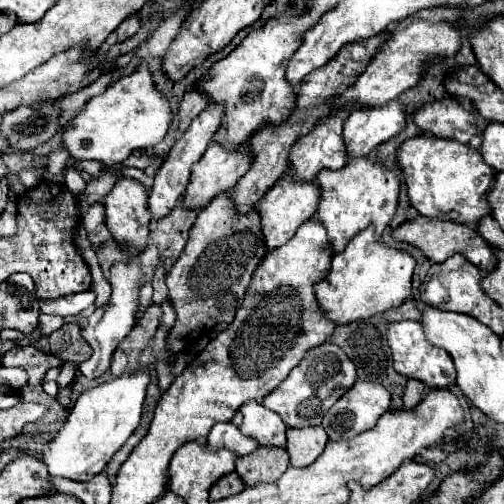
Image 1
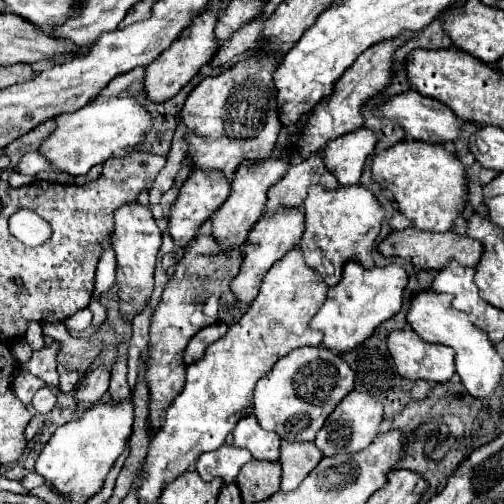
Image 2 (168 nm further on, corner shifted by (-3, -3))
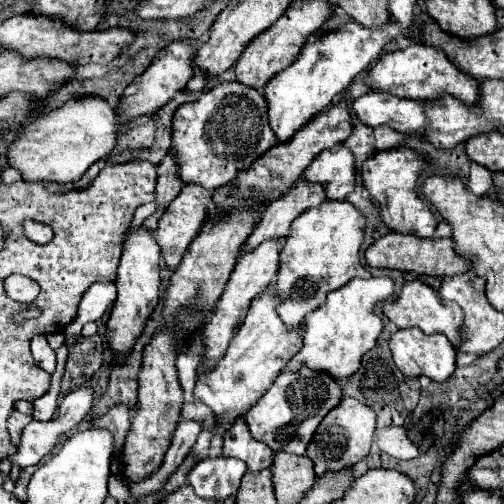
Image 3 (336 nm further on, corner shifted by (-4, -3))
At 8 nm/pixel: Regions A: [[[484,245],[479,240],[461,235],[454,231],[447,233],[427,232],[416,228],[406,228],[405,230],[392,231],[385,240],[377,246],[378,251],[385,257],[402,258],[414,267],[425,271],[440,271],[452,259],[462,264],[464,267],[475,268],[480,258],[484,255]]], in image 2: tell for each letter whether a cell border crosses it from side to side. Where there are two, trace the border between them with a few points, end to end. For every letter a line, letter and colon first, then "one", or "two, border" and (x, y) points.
A: one

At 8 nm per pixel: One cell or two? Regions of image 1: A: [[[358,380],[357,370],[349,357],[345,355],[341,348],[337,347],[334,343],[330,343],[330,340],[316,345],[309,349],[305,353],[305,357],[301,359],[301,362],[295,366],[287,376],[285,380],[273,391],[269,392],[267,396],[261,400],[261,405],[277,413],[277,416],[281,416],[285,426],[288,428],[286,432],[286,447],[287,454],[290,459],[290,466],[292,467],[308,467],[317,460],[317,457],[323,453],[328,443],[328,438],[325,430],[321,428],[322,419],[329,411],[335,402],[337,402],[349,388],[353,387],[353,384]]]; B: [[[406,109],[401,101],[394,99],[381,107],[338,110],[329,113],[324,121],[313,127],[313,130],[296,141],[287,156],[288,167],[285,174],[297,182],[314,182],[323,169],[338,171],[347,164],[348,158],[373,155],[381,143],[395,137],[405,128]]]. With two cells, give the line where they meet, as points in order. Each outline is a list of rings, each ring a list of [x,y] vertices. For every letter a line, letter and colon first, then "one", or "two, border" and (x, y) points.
A: two, border (319, 426), (303, 428), (288, 428)
B: two, border (350, 110), (342, 124), (341, 134), (347, 158)

